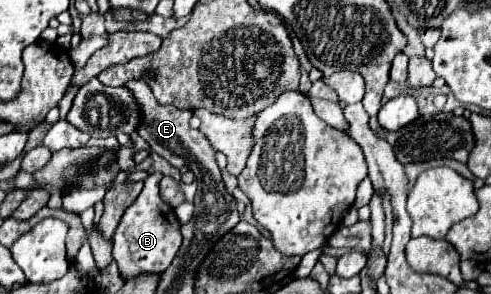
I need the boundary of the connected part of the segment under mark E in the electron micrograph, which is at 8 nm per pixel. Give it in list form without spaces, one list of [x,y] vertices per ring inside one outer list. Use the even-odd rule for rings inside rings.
[[[131,81],[131,83],[127,83],[127,87],[131,87],[131,91],[135,91],[135,95],[139,95],[139,101],[143,103],[143,111],[147,111],[147,115],[143,117],[143,127],[139,127],[137,133],[149,143],[151,151],[159,153],[173,167],[181,167],[181,165],[217,167],[215,151],[209,145],[209,141],[205,139],[205,135],[199,129],[189,127],[189,119],[193,115],[191,111],[181,111],[181,109],[171,107],[171,105],[159,105],[155,101],[155,97],[151,95],[151,89],[143,81]]]

